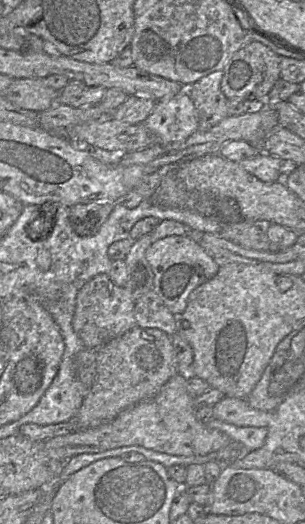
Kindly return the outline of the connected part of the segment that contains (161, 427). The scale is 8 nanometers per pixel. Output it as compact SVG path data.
M175 373L154 397L125 409L110 422L44 441L48 456L57 461L68 461L83 453L99 453L134 445L176 456L203 456L232 445L225 433L196 419L194 398L187 391L189 376L189 373Z

